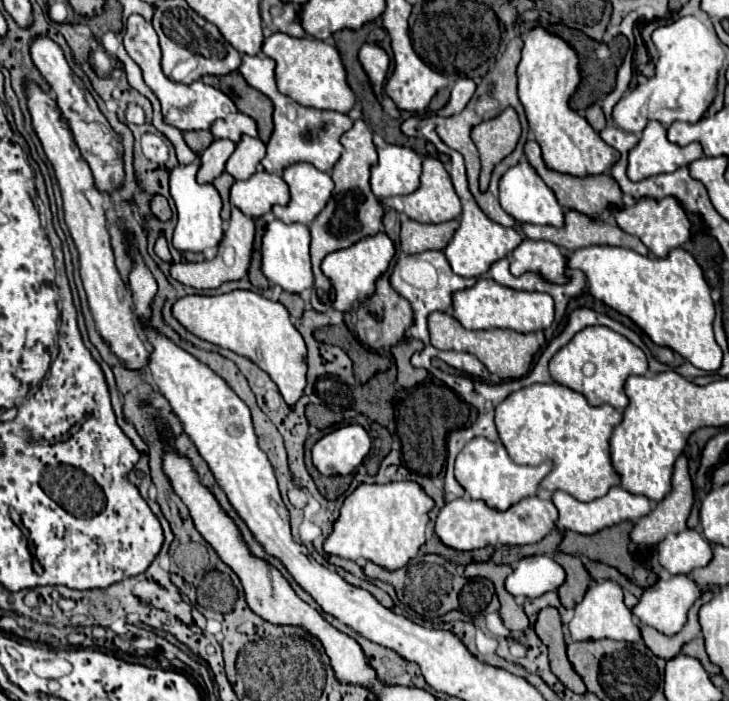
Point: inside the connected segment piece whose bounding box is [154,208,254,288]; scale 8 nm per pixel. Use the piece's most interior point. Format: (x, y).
(231, 263)

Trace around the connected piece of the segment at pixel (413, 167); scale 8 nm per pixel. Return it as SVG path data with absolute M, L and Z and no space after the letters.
M384 144L378 150L378 162L370 168L370 188L378 198L410 194L420 186L422 160L404 146Z

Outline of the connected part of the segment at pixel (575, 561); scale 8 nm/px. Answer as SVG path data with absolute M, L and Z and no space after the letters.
M554 552L552 558L558 564L562 564L564 572L566 572L566 580L564 580L562 588L558 588L560 602L562 602L564 608L574 608L582 600L586 588L590 586L590 574L586 572L586 568L584 568L584 564L580 562L578 556Z

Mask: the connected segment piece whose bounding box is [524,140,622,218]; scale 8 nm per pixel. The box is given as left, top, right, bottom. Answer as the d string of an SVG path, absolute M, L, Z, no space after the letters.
M528 140L526 146L524 146L524 154L528 159L528 162L534 166L534 170L540 174L540 178L548 184L548 188L556 194L558 202L564 206L564 208L570 208L570 210L578 210L578 212L584 212L592 218L598 218L610 204L622 204L622 192L620 192L620 186L616 184L616 180L608 174L598 174L598 176L584 176L584 178L578 178L578 176L572 176L572 174L562 174L562 172L556 172L556 170L550 170L544 160L542 160L542 152L540 152L540 146L536 140Z

